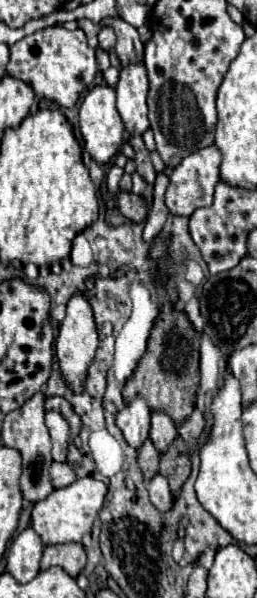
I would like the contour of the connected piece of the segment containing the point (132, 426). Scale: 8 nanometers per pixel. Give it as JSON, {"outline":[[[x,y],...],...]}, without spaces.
{"outline":[[[140,394],[116,414],[116,426],[124,432],[124,438],[132,448],[140,448],[144,438],[148,438],[150,408]]]}

